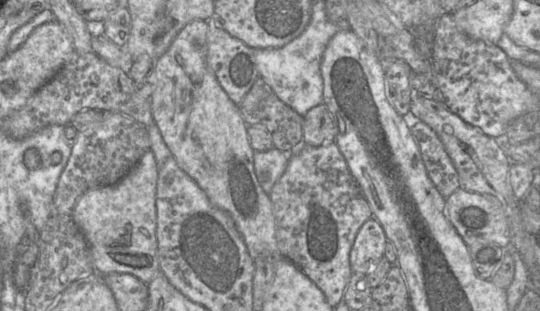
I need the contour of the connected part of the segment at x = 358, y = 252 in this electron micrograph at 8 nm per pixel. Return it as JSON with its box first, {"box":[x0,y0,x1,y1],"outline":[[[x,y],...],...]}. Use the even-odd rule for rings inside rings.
{"box":[350,218,387,275],"outline":[[[370,218],[357,232],[350,250],[350,267],[353,273],[367,275],[384,258],[387,238],[380,223]]]}

